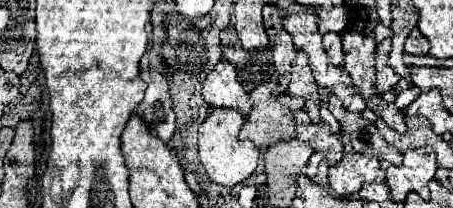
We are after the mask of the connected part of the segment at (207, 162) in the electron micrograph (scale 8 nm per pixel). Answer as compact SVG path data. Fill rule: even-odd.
M211 111L209 117L199 127L199 161L203 163L211 181L221 187L233 189L245 183L257 167L259 149L253 143L239 141L243 121L245 119L237 111Z

